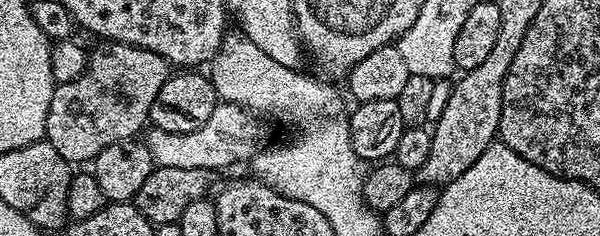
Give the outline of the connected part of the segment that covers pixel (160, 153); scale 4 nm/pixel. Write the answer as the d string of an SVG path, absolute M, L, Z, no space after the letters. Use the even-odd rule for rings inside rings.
M217 102L214 113L210 113L202 129L194 129L190 133L170 133L166 129L152 127L147 132L149 135L146 135L150 157L157 167L206 169L213 173L219 173L231 163L247 164L255 155L259 155L265 146L264 127L255 118L259 119L247 107L239 107L236 103Z

